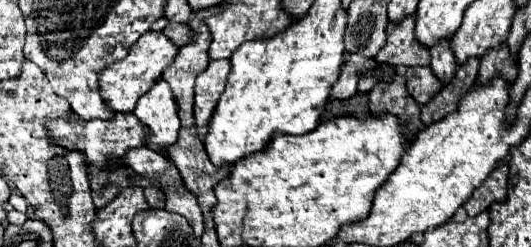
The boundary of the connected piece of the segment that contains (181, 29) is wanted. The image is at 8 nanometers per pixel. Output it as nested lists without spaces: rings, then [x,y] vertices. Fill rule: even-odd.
[[[169,23],[165,29],[167,37],[171,37],[171,41],[177,45],[177,47],[183,47],[189,43],[191,39],[191,27],[187,23]]]

